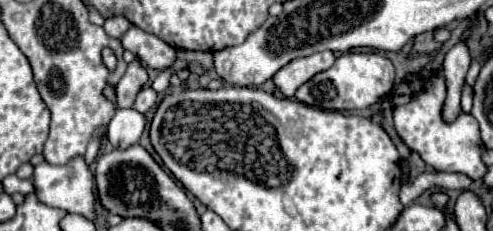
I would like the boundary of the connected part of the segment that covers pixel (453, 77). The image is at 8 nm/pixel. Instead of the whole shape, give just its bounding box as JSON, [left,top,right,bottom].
[443,41,471,121]

